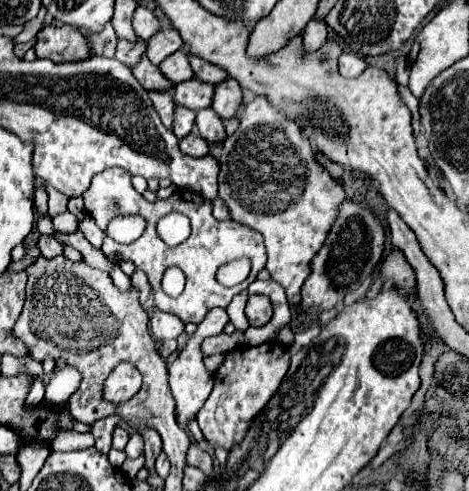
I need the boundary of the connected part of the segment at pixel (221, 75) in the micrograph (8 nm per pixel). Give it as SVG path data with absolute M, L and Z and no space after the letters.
M188 53L188 59L190 59L190 65L192 65L194 77L204 81L204 83L216 85L216 83L220 83L220 81L224 81L228 77L228 73L224 69L220 69L218 65L212 65L212 63L208 63L208 61L192 55L192 53Z

